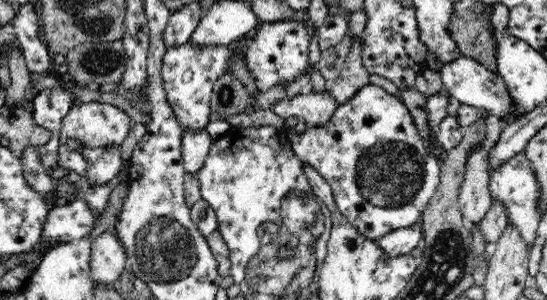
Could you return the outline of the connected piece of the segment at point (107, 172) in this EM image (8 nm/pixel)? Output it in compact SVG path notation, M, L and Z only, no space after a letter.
M74 140L68 142L69 150L82 149L81 152L88 162L87 184L105 184L111 178L115 178L115 174L119 172L123 158L121 157L121 146L101 146L94 149L85 149L79 147L79 143Z

